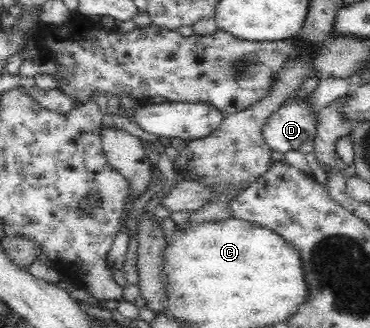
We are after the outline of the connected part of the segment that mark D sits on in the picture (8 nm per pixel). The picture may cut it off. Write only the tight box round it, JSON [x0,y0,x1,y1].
[261,98,317,155]

